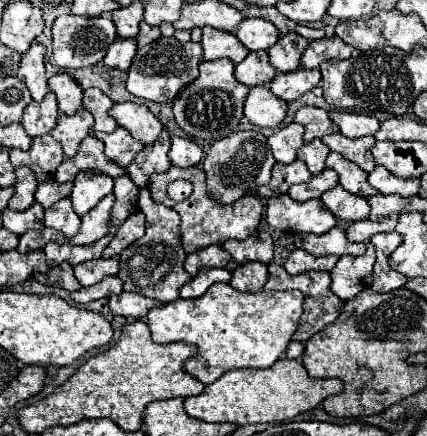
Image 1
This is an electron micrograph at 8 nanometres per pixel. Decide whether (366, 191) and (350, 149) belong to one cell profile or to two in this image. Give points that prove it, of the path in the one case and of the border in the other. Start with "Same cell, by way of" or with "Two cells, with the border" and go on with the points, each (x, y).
Two cells, with the border (330, 152), (340, 153), (345, 159), (352, 161), (368, 174)

